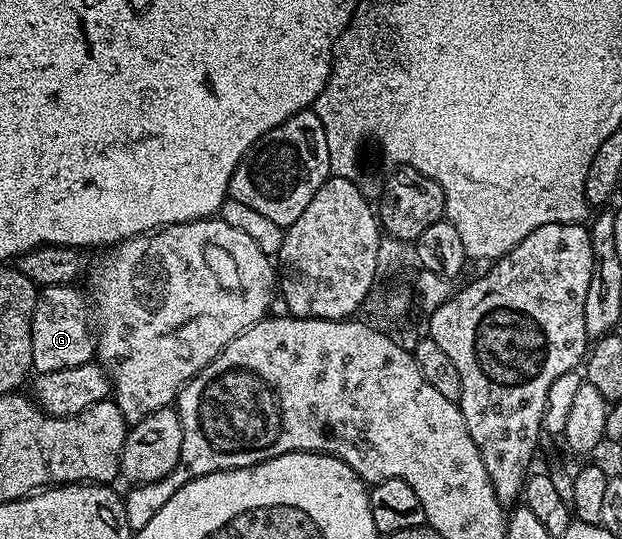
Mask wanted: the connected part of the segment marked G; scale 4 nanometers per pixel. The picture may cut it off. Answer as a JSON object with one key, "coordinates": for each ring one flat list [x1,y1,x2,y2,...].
{"coordinates":[[76,284,47,285,38,292,31,319,31,359,34,374,63,371,94,360,95,329,91,324,91,305,86,294,81,294,77,288]]}

